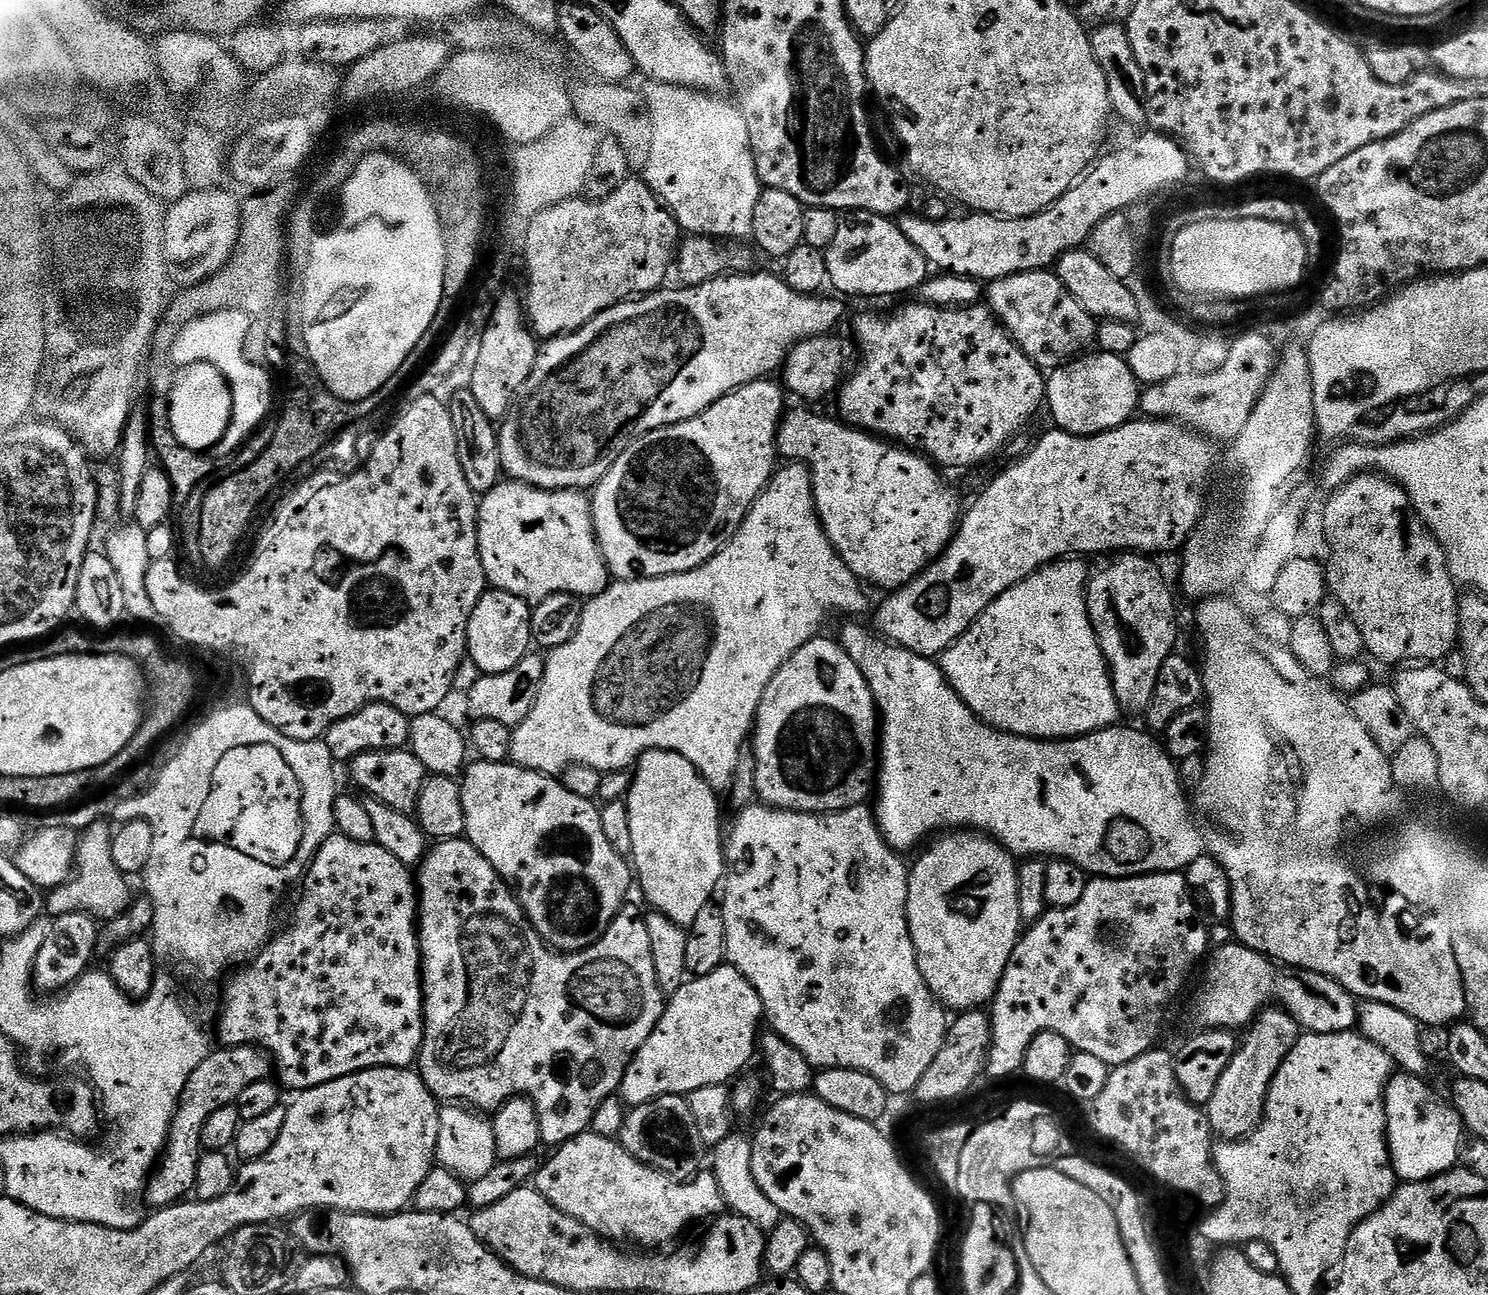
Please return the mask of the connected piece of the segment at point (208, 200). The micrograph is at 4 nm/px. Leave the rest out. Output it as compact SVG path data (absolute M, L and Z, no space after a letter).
M192 190L175 201L164 217L164 262L180 286L213 276L228 260L240 233L240 204L225 190Z

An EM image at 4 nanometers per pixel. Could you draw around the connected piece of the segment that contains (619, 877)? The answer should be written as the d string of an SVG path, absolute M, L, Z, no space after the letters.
M477 759L469 763L462 773L460 780L460 793L462 794L462 806L466 810L466 838L477 850L494 866L494 870L510 886L514 885L514 895L524 908L524 915L532 929L539 934L549 948L563 954L565 952L581 952L583 948L589 948L594 942L598 942L606 934L608 924L621 908L625 907L628 896L628 887L633 887L634 872L629 861L610 846L606 834L602 831L602 818L600 808L592 800L578 798L578 794L570 794L566 786L555 775L547 772L537 772L535 768L524 768L521 764L505 762L490 762L489 760Z

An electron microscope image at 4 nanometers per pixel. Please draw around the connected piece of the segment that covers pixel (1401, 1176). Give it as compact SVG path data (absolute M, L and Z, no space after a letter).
M1395 1073L1384 1090L1388 1157L1399 1181L1412 1183L1449 1172L1458 1163L1464 1127L1456 1108L1449 1106L1419 1075Z

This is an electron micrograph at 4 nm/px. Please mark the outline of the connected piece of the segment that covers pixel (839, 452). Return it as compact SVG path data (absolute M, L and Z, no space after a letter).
M796 406L789 407L780 422L776 434L776 450L781 457L785 456L788 462L806 462L812 473L814 481L814 491L816 493L816 512L820 516L820 521L824 527L824 532L830 538L830 542L835 546L836 552L844 559L846 566L865 585L877 584L883 590L895 590L903 584L910 583L914 577L919 576L932 561L940 557L946 550L946 546L952 541L952 535L956 533L956 526L960 522L962 515L962 504L960 508L960 496L940 477L941 469L927 456L910 448L905 448L895 442L889 442L871 432L865 432L862 428L853 428L839 419L831 420L828 416L819 416L816 412L811 412L811 407Z

